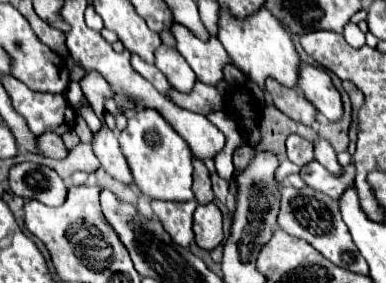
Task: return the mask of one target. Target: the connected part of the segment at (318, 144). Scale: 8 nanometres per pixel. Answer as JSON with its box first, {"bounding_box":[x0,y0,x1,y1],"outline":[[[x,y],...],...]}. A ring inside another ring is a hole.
{"bounding_box":[313,138,341,174],"outline":[[[317,138],[313,142],[313,152],[315,152],[315,160],[319,164],[323,164],[329,172],[333,172],[333,174],[339,174],[341,172],[341,166],[337,162],[337,154],[335,154],[333,146],[325,138]]]}

